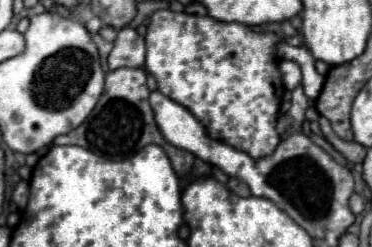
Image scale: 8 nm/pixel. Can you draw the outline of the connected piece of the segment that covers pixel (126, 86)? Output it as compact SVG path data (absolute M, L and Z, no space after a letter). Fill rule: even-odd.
M117 68L113 72L107 72L105 90L103 90L97 106L93 108L93 112L87 116L87 120L79 128L59 136L55 140L55 144L77 144L77 146L83 146L109 160L125 160L125 158L133 156L135 152L139 152L141 148L145 148L147 144L159 144L167 152L175 172L179 176L187 174L193 168L195 156L187 150L171 146L161 136L161 132L155 124L155 118L153 118L153 110L149 106L149 88L147 88L145 78L147 76L145 76L143 68Z

